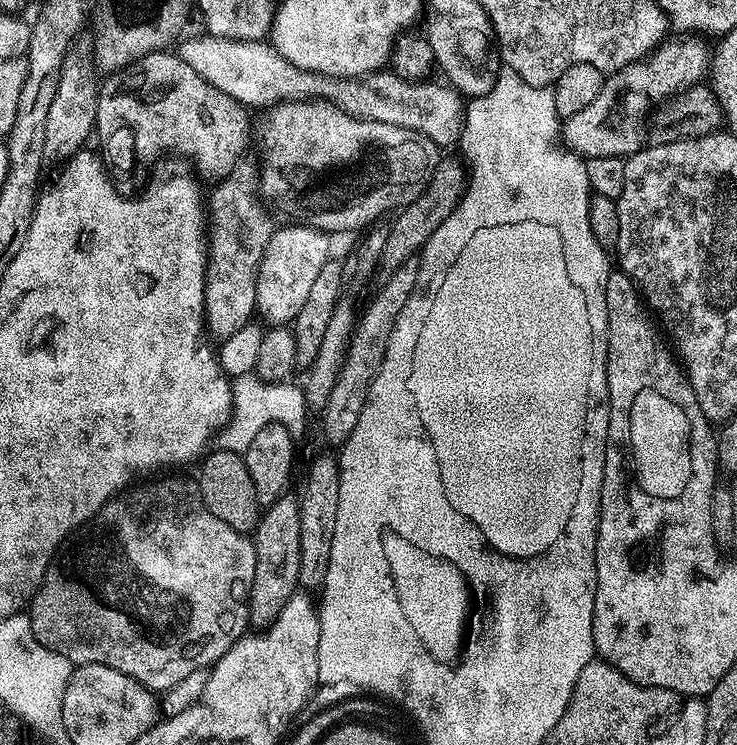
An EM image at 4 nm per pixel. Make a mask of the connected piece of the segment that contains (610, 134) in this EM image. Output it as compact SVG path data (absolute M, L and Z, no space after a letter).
M700 38L665 39L652 55L611 73L602 90L598 90L598 98L563 121L563 147L581 158L627 158L640 151L640 135L645 135L646 121L654 106L705 79L710 68L710 48L703 42Z

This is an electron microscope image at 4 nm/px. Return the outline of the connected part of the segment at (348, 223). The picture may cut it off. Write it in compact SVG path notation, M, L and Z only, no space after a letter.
M286 100L269 112L268 121L260 128L258 200L284 226L302 224L325 234L367 229L380 217L414 202L442 158L441 145L430 138L402 126L354 118L328 100Z

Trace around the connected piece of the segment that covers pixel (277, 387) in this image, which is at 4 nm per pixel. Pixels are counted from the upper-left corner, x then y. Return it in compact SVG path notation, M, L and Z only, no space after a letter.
M254 374L237 376L232 385L232 410L228 421L220 428L216 444L217 447L243 454L254 442L255 435L263 426L270 423L285 425L294 434L300 433L308 409L303 389L295 383L285 382L282 384L266 383L258 379Z

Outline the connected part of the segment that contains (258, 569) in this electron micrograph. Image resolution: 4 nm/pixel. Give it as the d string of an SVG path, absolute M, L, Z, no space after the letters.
M285 494L263 509L254 533L256 561L254 582L248 595L248 622L253 629L267 629L282 614L282 606L297 595L298 558L300 557L300 501L295 495Z

